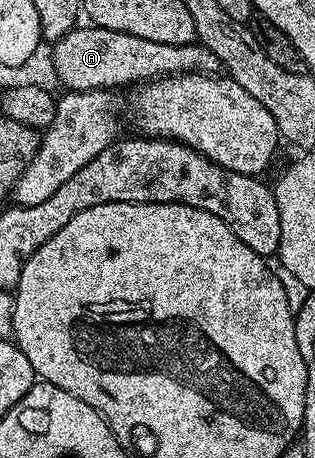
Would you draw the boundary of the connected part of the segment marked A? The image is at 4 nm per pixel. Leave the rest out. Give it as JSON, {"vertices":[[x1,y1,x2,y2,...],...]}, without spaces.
{"vertices":[[80,24,75,30,66,32,51,50,52,66,65,91,112,90,131,82,143,84,157,78,171,78,173,74,215,75,221,69,218,56,197,41,158,44,154,40,142,40,142,36,130,36,126,32,114,32,91,24]]}

